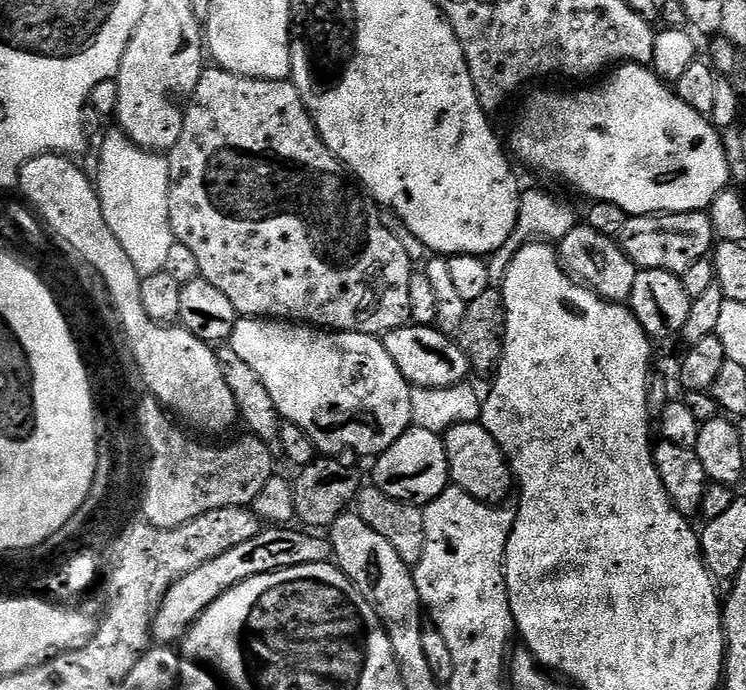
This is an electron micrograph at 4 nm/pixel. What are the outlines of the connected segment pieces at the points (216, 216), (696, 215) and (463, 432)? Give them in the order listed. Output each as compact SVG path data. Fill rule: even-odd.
M219 66L209 67L194 90L188 109L184 111L182 134L167 153L170 170L170 226L174 240L195 255L199 279L218 286L237 314L244 318L271 318L285 322L307 322L309 325L333 332L357 332L377 338L390 330L403 328L412 319L410 314L410 278L414 262L406 254L402 242L386 230L380 221L381 209L375 200L362 190L343 162L324 144L308 110L305 93L300 93L291 79L253 80L227 72Z
M707 211L669 212L655 216L629 216L618 239L620 249L636 263L637 269L666 270L683 277L694 262L705 259L713 251L716 230Z
M479 422L459 424L443 433L443 438L451 483L482 502L503 505L507 501L504 499L514 492L512 465L508 463L498 442L494 442L492 435L484 429L484 425Z

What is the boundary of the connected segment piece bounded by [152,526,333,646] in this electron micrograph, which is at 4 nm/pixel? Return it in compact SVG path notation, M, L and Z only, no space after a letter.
M296 526L265 527L257 536L250 538L250 542L241 542L234 546L234 550L226 550L226 554L218 554L218 558L202 562L202 566L190 570L190 574L174 581L162 602L156 606L156 616L152 620L152 640L160 646L172 646L183 641L196 619L215 600L222 598L226 590L258 574L270 574L307 564L327 564L332 559L332 542L327 535L301 530Z

